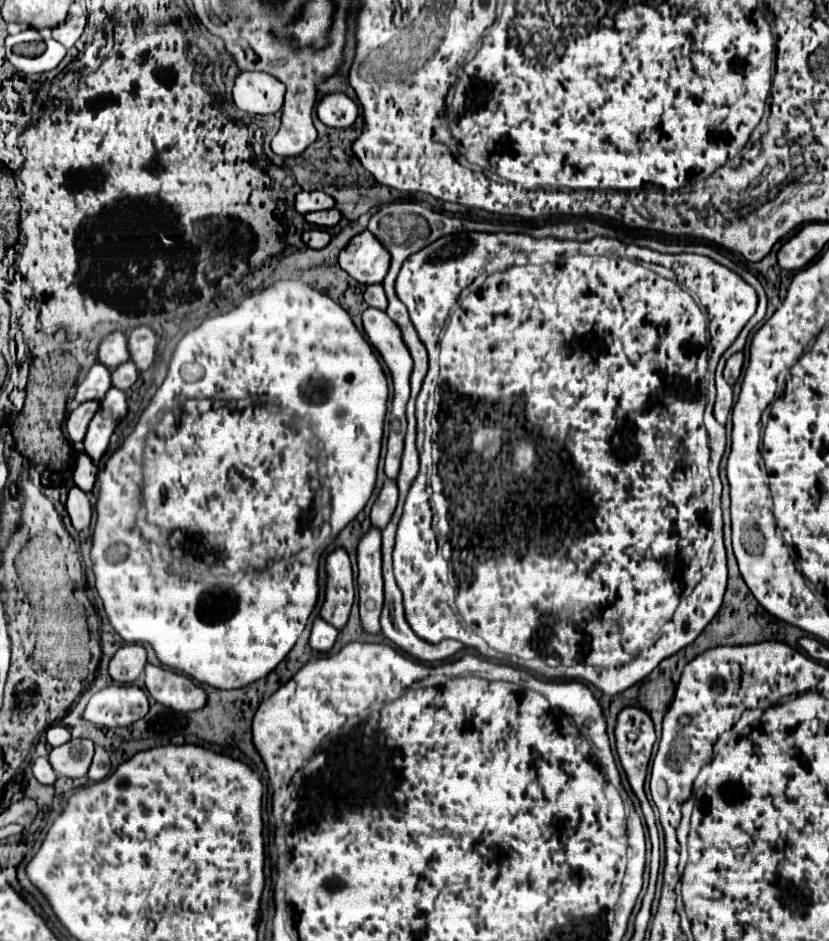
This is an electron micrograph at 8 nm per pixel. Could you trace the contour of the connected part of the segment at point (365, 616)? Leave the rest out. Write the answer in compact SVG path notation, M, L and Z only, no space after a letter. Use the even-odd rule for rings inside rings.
M371 528L359 542L359 612L363 632L381 634L379 614L383 608L383 576L381 576L381 532Z

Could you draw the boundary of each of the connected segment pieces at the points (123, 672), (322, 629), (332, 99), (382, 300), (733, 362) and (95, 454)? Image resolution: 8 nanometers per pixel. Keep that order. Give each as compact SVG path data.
M129 644L115 652L115 656L109 662L109 674L115 682L129 684L139 678L147 664L147 652L143 646Z
M315 620L313 624L313 630L311 630L311 638L309 638L309 646L315 650L315 652L329 652L337 640L337 630L323 622L323 620Z
M341 92L325 94L317 104L317 116L323 124L333 128L349 128L359 116L357 104Z
M371 284L367 286L365 290L365 302L377 310L385 310L387 308L387 298L385 298L385 292L383 292L383 286L381 284Z
M737 352L725 364L725 380L727 380L727 384L733 386L739 380L741 368L743 368L743 352Z
M111 388L105 394L105 398L99 402L99 410L89 422L89 428L83 440L85 452L91 456L93 462L99 462L99 458L105 454L109 446L109 438L115 432L117 424L125 418L125 414L127 414L125 392Z

